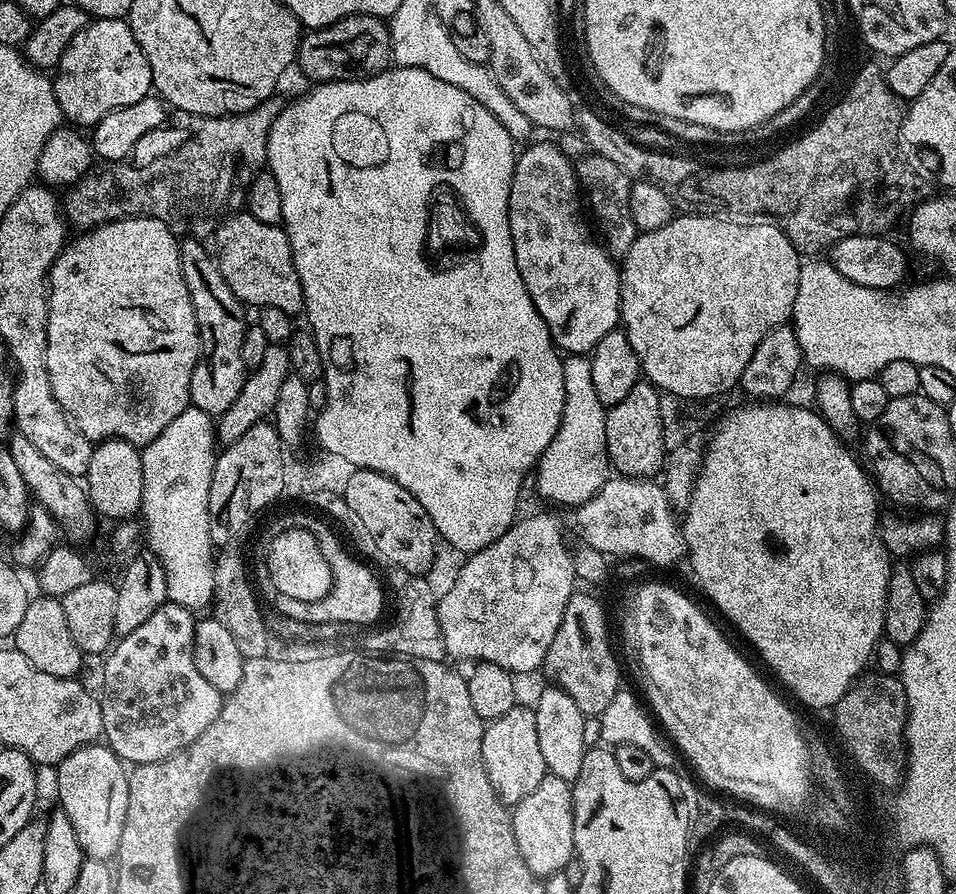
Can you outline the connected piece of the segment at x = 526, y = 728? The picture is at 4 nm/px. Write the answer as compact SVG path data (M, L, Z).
M517 706L506 710L502 718L487 721L482 738L482 762L486 766L486 778L494 786L494 794L505 806L515 806L526 798L526 794L538 787L538 782L548 772L542 758L542 749L538 747L538 722L535 707Z

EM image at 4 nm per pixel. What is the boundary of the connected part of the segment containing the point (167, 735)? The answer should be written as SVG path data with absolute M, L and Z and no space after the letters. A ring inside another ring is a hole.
M168 601L137 630L121 637L106 656L104 680L100 685L102 736L113 753L129 765L164 761L194 741L221 712L223 693L198 673L193 660L195 615L189 608Z

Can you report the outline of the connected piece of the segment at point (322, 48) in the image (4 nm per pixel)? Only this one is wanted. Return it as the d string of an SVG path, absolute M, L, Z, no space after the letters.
M366 14L347 16L330 27L307 31L300 40L296 64L313 83L357 80L385 71L391 63L392 50L387 23Z

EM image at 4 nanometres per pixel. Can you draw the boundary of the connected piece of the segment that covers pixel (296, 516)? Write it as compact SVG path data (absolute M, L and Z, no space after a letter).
M288 512L285 516L280 516L272 524L273 533L283 532L286 528L305 528L326 550L329 561L344 560L344 572L333 571L332 585L330 590L321 600L314 602L302 602L298 598L290 598L279 594L273 595L272 604L277 609L279 615L286 618L298 618L298 622L334 622L335 624L372 624L384 612L384 592L380 589L380 584L376 581L376 576L360 560L348 556L342 541L336 537L336 532L328 524L323 524L316 516L311 516L308 512Z

